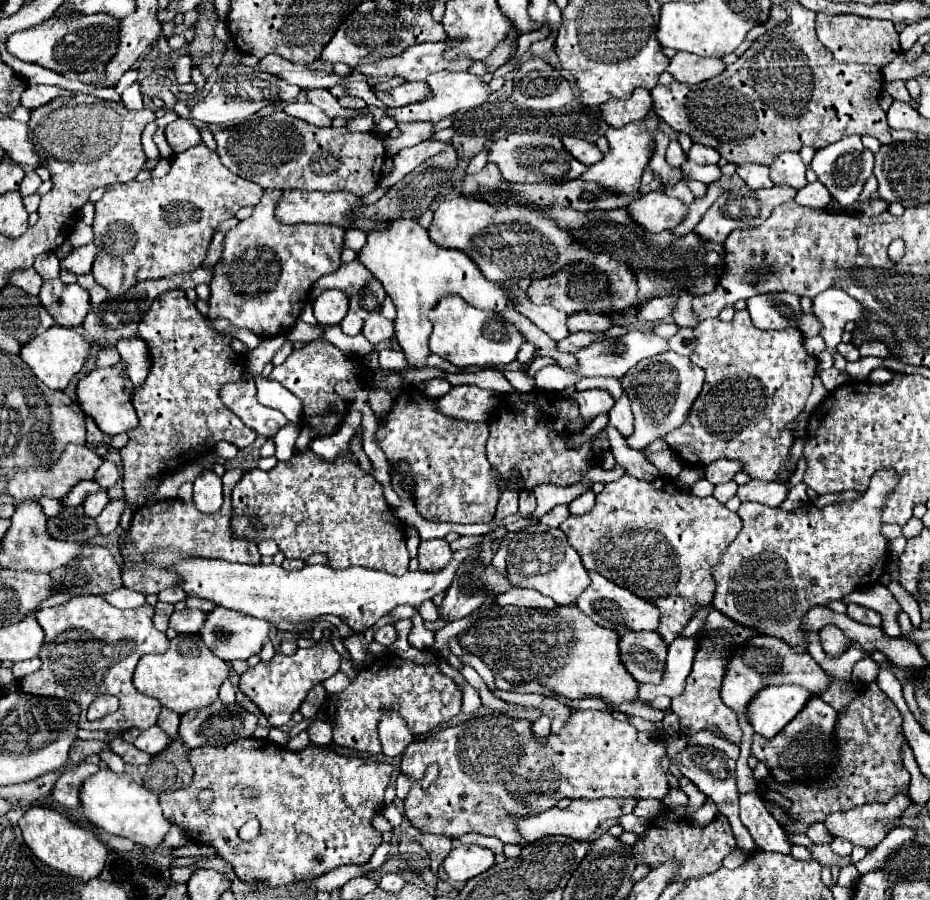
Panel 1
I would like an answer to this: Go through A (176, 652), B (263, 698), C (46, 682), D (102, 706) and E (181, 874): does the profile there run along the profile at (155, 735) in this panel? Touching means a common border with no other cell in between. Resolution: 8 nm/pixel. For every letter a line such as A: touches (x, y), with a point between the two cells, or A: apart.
A: apart
B: apart
C: touches (149, 727)
D: apart
E: apart

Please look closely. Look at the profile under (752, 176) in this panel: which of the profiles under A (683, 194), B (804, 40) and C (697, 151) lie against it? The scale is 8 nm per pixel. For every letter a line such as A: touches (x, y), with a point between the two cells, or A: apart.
A: apart
B: touches (753, 163)
C: apart

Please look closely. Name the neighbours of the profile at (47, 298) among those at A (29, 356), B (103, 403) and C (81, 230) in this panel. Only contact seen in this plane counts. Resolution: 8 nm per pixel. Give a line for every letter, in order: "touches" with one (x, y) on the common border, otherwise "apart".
A: touches (63, 325)
B: apart
C: apart

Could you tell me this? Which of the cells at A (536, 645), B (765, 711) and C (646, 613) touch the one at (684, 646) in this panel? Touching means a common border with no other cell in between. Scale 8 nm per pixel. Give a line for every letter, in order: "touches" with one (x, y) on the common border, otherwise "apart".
A: touches (637, 692)
B: apart
C: apart

